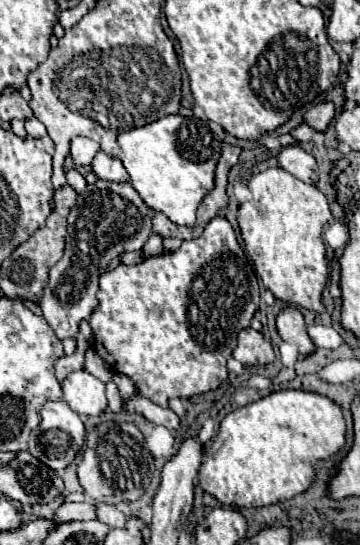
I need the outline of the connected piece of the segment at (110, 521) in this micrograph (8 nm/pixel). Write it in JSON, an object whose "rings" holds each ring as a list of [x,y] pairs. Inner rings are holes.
{"rings":[[[99,504],[97,518],[99,518],[101,522],[105,522],[109,528],[121,528],[121,526],[125,524],[125,520],[127,520],[117,508],[113,508],[113,506],[109,506],[109,504]]]}

